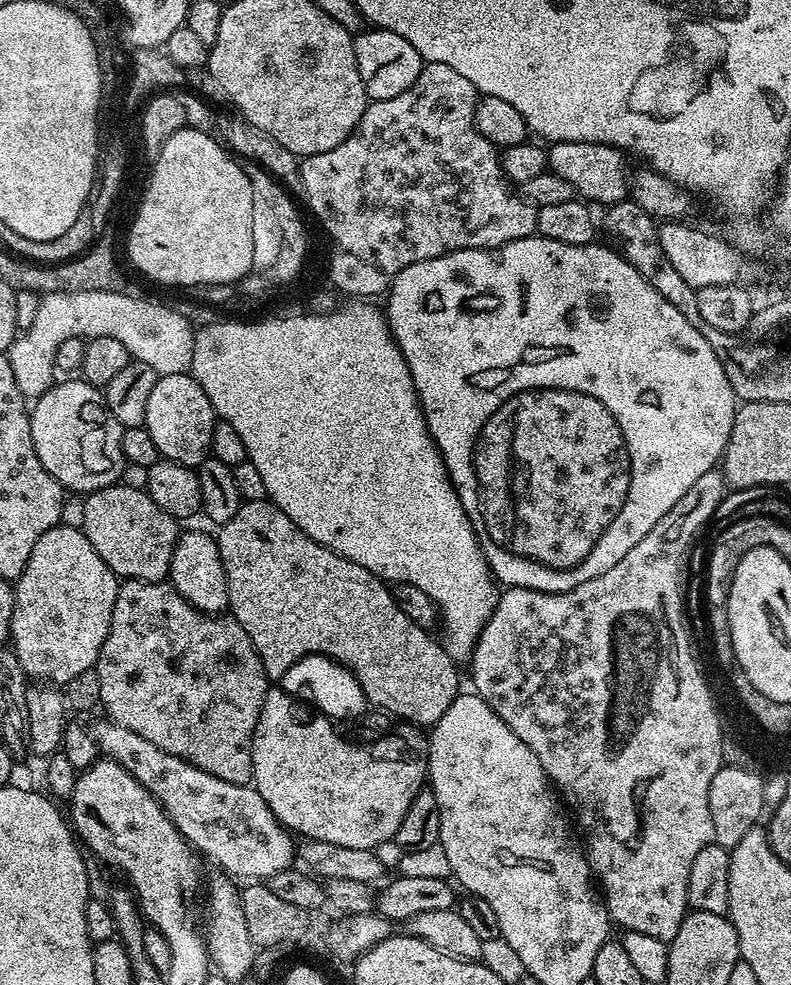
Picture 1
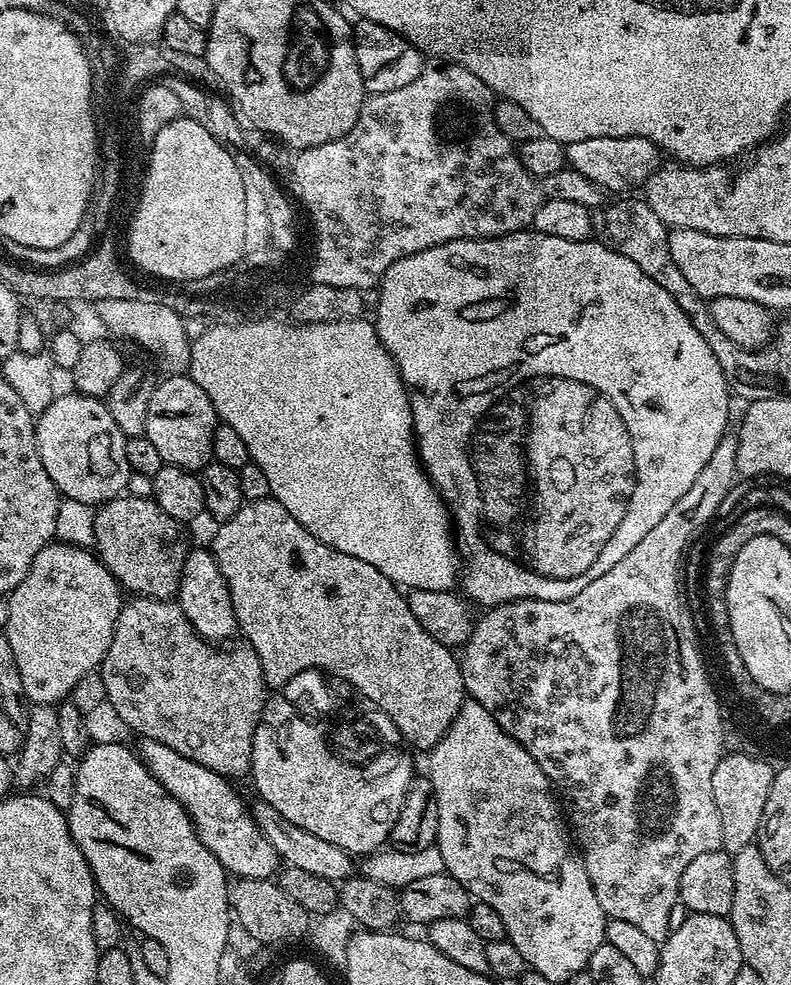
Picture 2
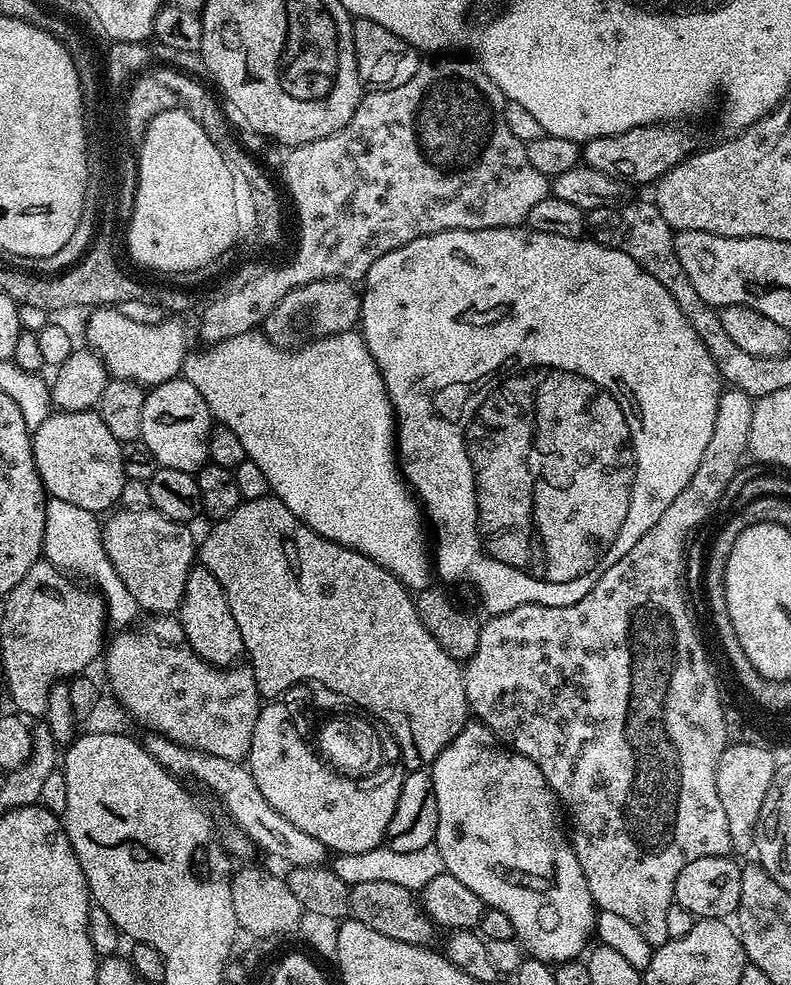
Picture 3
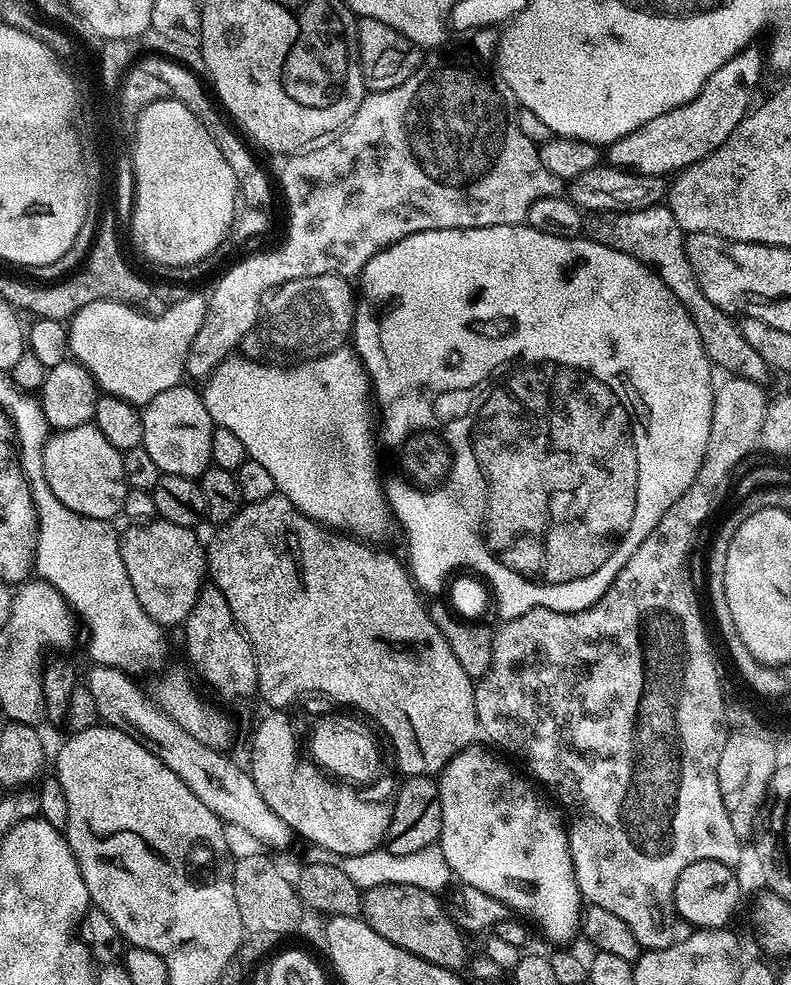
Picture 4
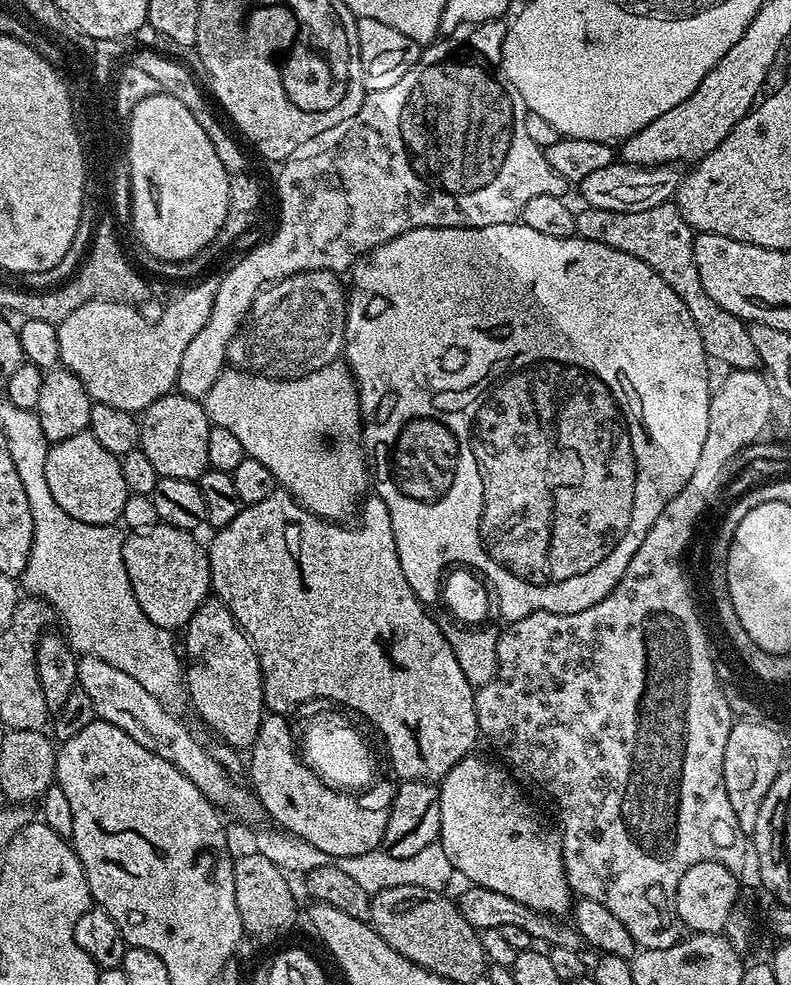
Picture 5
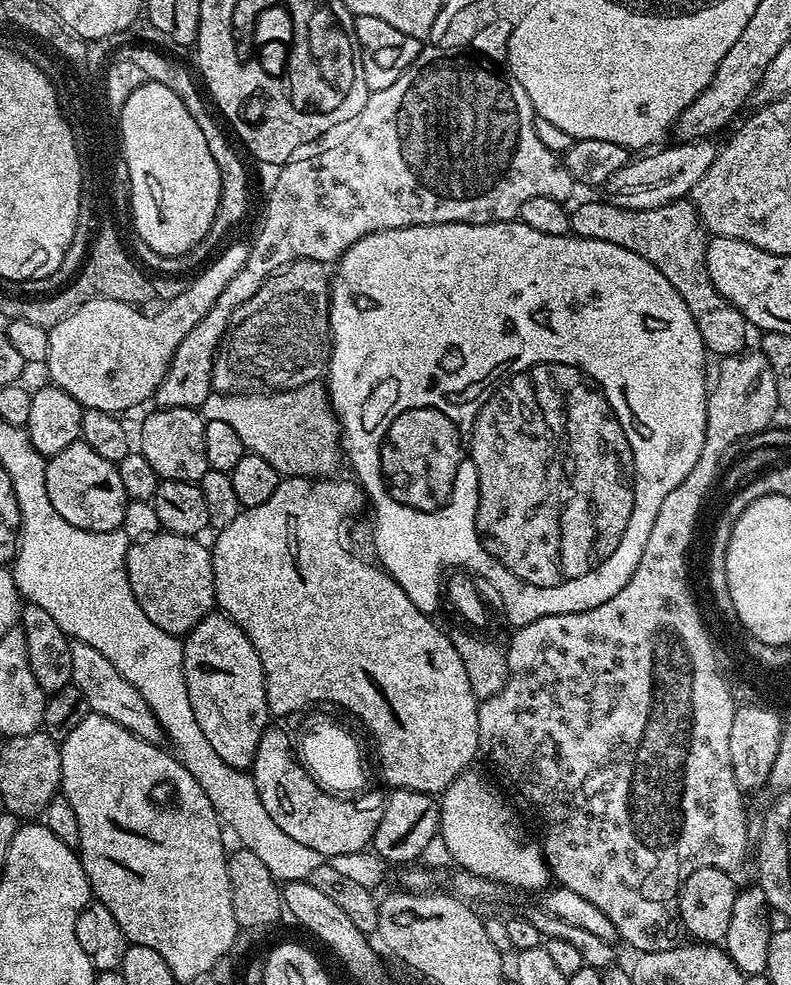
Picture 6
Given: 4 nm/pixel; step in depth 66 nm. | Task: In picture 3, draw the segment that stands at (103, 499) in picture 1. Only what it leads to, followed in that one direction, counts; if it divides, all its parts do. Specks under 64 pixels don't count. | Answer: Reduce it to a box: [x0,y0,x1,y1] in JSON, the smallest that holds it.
[102,507,198,616]

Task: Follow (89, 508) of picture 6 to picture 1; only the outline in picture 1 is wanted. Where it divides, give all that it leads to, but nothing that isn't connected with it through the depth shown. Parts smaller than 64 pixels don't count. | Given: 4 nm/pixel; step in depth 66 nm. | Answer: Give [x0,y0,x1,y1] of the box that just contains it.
[28,378,126,494]

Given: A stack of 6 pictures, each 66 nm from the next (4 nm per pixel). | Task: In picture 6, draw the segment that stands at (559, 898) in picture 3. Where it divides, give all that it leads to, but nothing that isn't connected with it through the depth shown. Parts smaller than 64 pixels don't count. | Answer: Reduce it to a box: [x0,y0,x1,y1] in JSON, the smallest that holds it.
[438,770,550,893]

